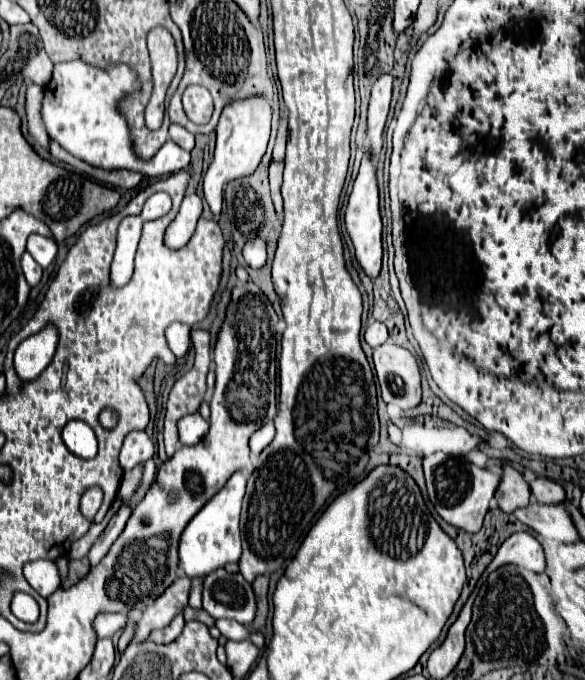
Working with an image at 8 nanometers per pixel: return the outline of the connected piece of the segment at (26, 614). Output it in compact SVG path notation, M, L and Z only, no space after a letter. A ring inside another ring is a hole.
M15 592L11 602L11 612L23 622L35 622L39 618L39 606L35 598L25 592Z

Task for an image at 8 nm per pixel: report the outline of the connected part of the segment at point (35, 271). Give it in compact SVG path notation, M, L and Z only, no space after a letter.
M25 252L25 254L23 254L21 266L23 266L23 274L25 274L25 278L27 278L29 286L37 286L37 284L39 284L39 280L41 280L43 270L39 268L39 264L33 260L33 256L31 256L29 252Z

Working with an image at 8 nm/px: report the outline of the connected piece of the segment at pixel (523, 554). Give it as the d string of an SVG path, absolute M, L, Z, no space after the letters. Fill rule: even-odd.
M517 532L511 534L499 548L493 562L487 566L487 572L493 572L495 568L503 564L519 564L525 568L531 568L533 572L545 570L545 556L539 540L529 532Z

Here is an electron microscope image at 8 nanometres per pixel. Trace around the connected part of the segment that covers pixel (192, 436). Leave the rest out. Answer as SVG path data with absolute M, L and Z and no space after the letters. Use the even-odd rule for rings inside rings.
M199 412L183 416L177 424L179 430L179 442L185 446L193 446L203 440L203 436L209 432L209 422L201 418Z

